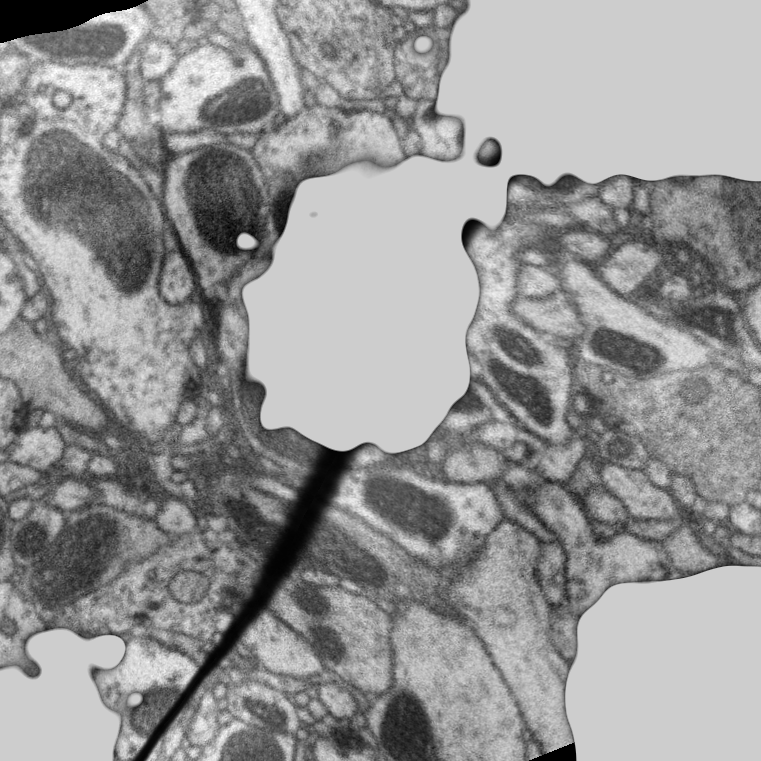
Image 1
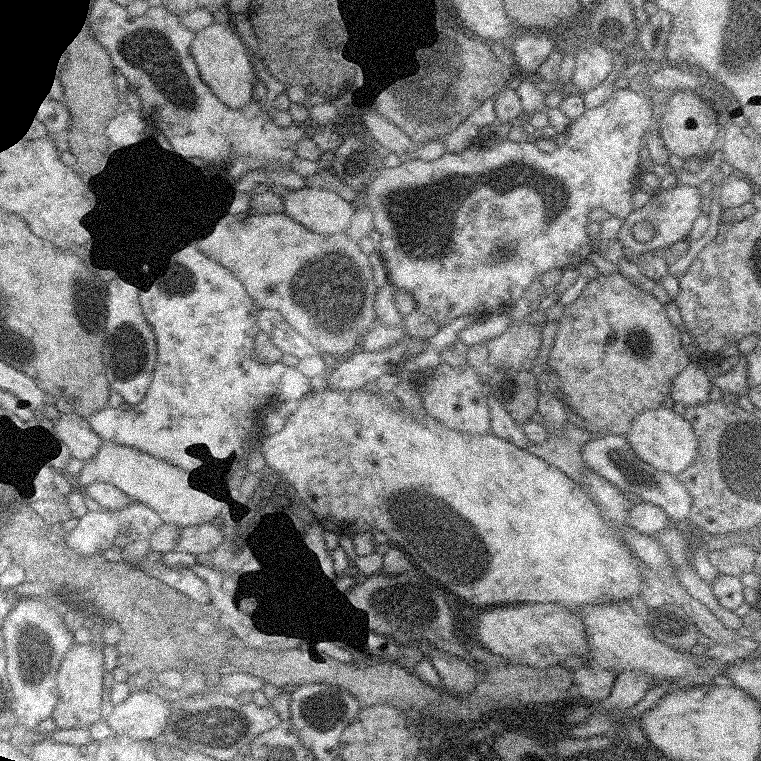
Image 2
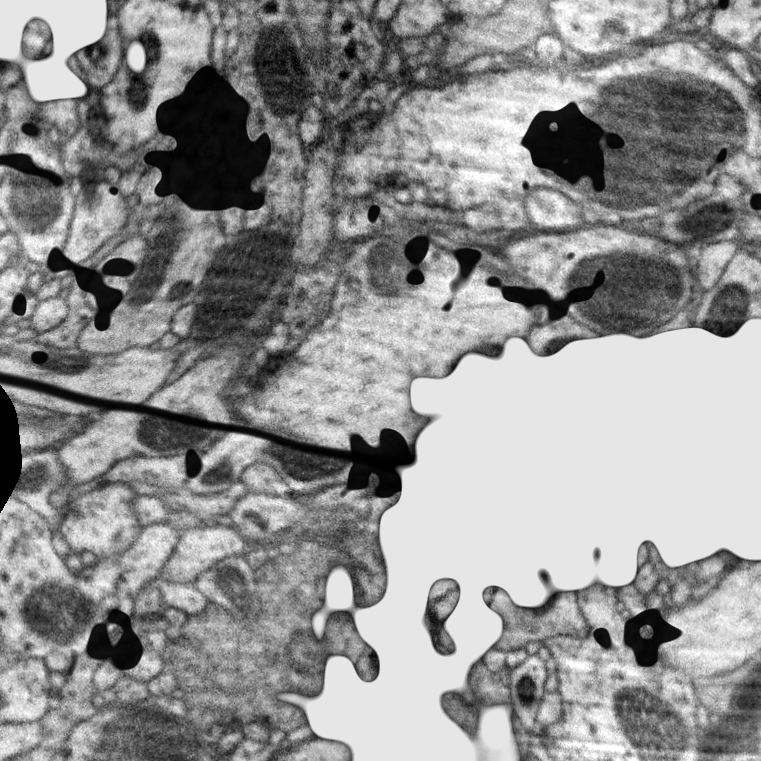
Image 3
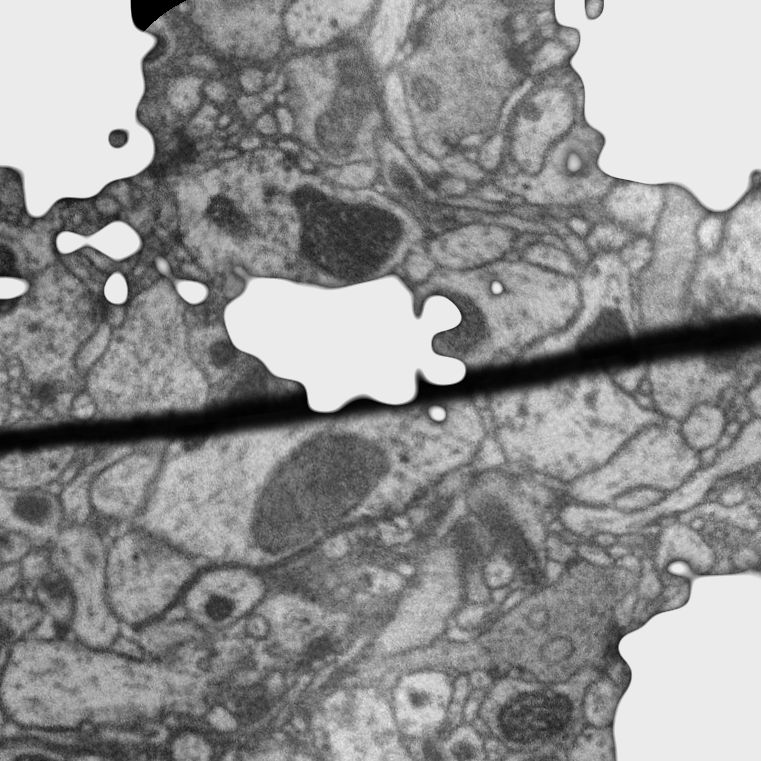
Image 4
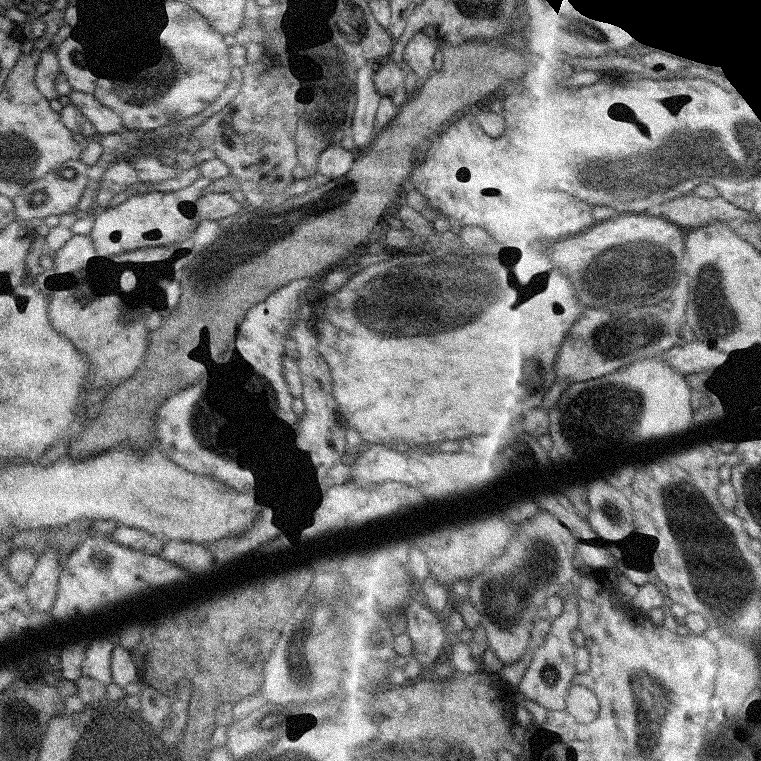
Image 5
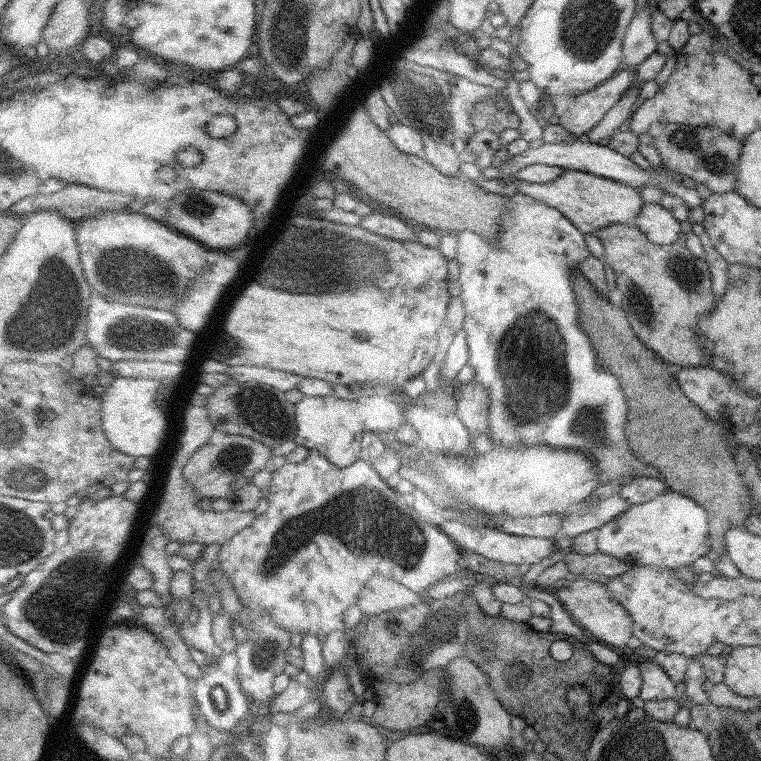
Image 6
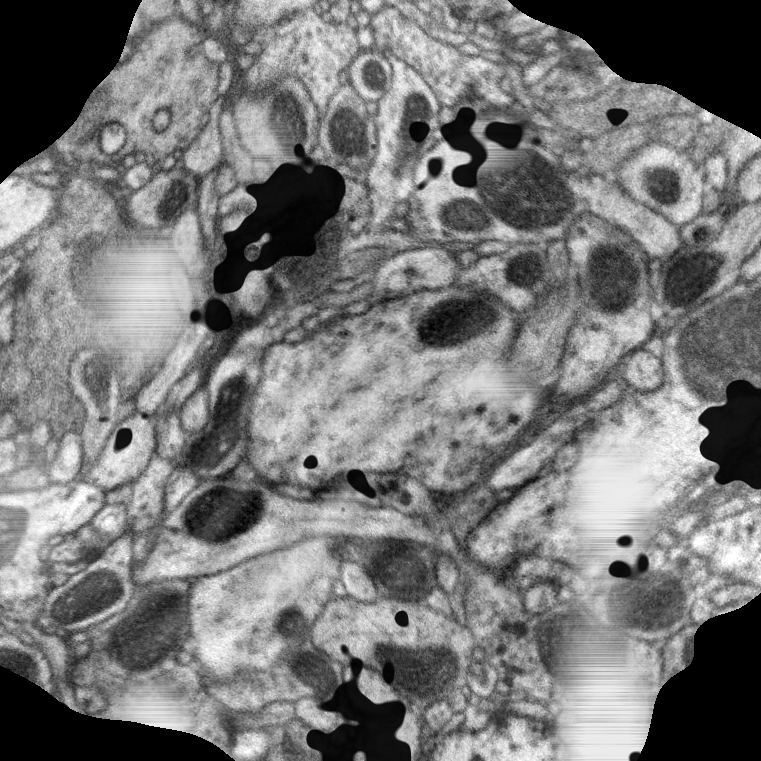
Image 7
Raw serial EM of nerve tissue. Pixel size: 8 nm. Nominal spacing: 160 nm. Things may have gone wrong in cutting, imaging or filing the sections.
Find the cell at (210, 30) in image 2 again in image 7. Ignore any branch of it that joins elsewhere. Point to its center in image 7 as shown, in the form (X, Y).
(127, 453)

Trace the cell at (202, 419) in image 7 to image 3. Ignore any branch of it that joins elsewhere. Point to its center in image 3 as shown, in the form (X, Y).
(261, 480)

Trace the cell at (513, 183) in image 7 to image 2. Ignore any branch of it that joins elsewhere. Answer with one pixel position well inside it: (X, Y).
(665, 440)

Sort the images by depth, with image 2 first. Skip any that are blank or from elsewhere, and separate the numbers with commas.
2, 4, 6, 5, 1, 3, 7

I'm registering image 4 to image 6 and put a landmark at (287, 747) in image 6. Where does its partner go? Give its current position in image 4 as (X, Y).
(198, 59)

